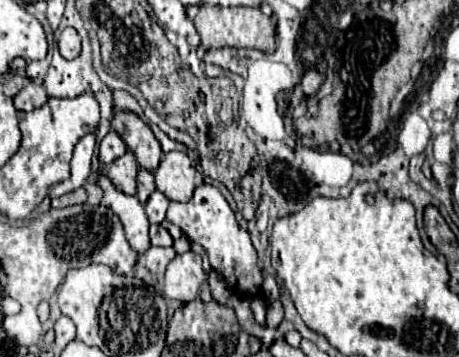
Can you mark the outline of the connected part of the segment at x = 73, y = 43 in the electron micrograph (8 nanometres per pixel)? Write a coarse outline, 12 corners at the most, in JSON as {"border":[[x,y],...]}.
{"border":[[65,28],[57,44],[67,60],[81,50],[81,38],[75,28]]}

